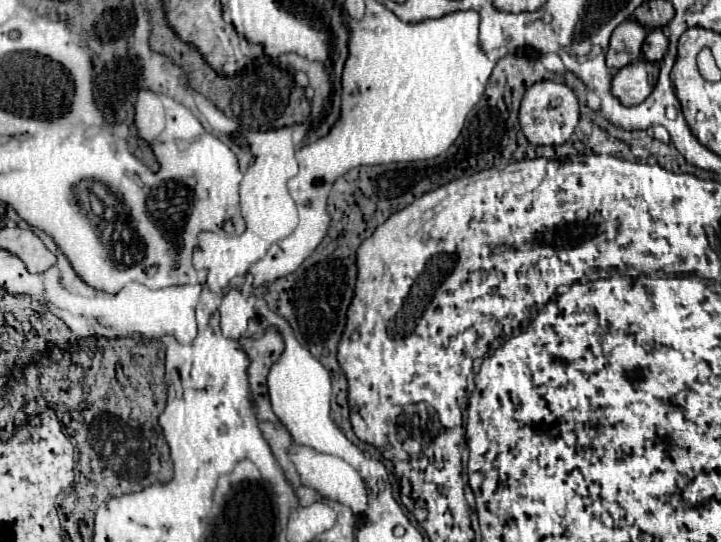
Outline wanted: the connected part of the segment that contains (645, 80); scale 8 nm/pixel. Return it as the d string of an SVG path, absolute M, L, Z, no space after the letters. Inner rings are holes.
M638 61L622 67L610 83L612 95L626 107L642 103L654 89L658 79L658 65L650 65L650 61Z

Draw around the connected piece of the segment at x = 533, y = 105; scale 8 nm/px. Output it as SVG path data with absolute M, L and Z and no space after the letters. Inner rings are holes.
M554 81L536 83L526 91L522 99L518 121L524 137L532 145L562 145L572 137L578 125L578 99L574 91L562 83L554 83Z

